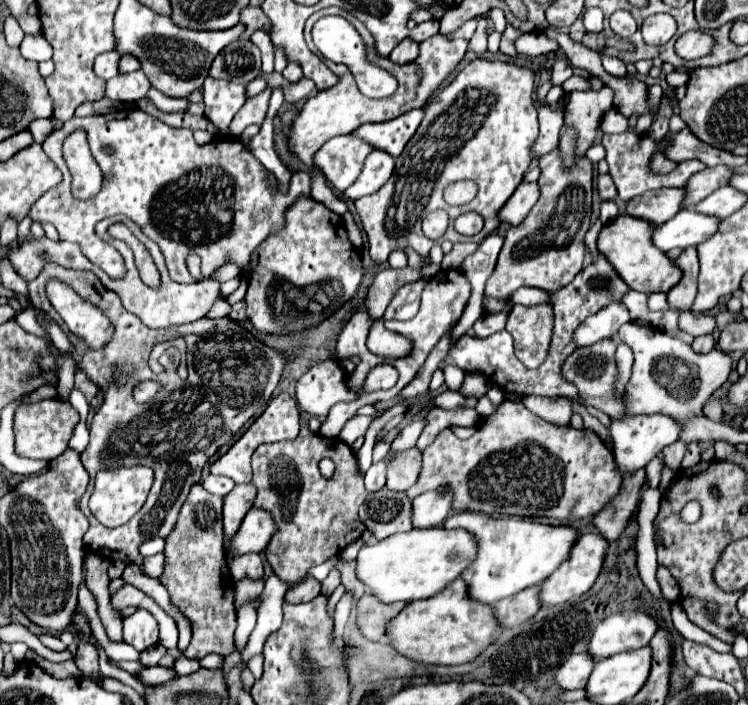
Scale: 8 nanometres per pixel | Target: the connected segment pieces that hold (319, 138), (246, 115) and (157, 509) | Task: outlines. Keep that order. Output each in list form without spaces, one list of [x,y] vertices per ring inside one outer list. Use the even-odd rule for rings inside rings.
[[[434,35],[426,41],[420,43],[420,55],[416,61],[408,63],[408,65],[392,65],[388,59],[376,59],[370,57],[370,61],[382,69],[386,69],[390,75],[394,75],[398,79],[398,89],[384,99],[370,99],[366,95],[362,95],[356,87],[356,81],[350,73],[348,67],[344,65],[336,65],[332,61],[328,61],[326,65],[340,77],[340,81],[326,89],[326,91],[318,91],[316,95],[308,97],[304,107],[300,109],[300,113],[294,117],[292,121],[292,129],[288,135],[288,149],[290,153],[298,155],[298,159],[302,163],[306,163],[308,167],[312,167],[312,153],[316,153],[328,139],[336,137],[336,135],[346,135],[352,133],[354,129],[358,129],[364,123],[382,123],[382,121],[390,121],[396,119],[412,109],[422,107],[430,95],[440,87],[440,83],[456,69],[456,65],[464,59],[468,41],[464,39],[446,39],[440,35]]]
[[[272,89],[262,91],[256,97],[250,97],[244,106],[236,113],[231,124],[230,131],[235,137],[239,137],[250,125],[262,125],[266,119],[268,111],[268,101],[270,101]]]
[[[220,317],[220,319],[202,319],[202,321],[198,321],[198,323],[190,323],[190,325],[180,325],[180,327],[172,327],[172,329],[168,329],[170,333],[172,333],[172,337],[184,337],[184,341],[186,341],[186,361],[188,361],[188,379],[186,381],[180,381],[180,379],[174,379],[174,377],[160,377],[160,383],[162,383],[162,389],[160,389],[160,393],[156,393],[156,397],[154,397],[154,401],[152,403],[144,403],[144,405],[140,405],[140,403],[136,403],[134,401],[134,397],[132,397],[132,391],[134,391],[134,387],[136,387],[136,383],[140,383],[140,381],[144,381],[144,379],[150,379],[150,375],[146,375],[146,373],[142,373],[142,371],[138,371],[138,367],[136,367],[136,371],[134,373],[126,373],[126,383],[120,383],[120,381],[116,381],[116,377],[110,373],[110,357],[150,357],[150,351],[152,351],[152,347],[156,345],[156,341],[162,341],[162,331],[152,331],[152,329],[144,329],[144,333],[140,335],[140,337],[128,337],[128,327],[122,327],[118,333],[116,333],[116,339],[112,341],[112,345],[108,345],[108,347],[104,347],[102,351],[90,351],[78,337],[74,337],[70,343],[72,343],[72,351],[70,351],[70,359],[74,361],[74,365],[76,365],[76,369],[82,369],[86,375],[88,375],[88,379],[92,381],[92,383],[96,383],[98,387],[100,387],[100,391],[104,391],[104,403],[102,403],[102,407],[100,407],[100,413],[96,413],[94,417],[92,417],[92,423],[90,423],[90,443],[88,443],[88,447],[82,451],[82,463],[84,463],[84,467],[86,467],[86,471],[90,473],[90,477],[94,477],[100,469],[112,469],[112,467],[120,467],[120,463],[122,463],[122,467],[128,467],[128,465],[146,465],[146,467],[150,467],[152,471],[154,471],[154,475],[156,475],[156,479],[154,479],[154,487],[152,487],[152,491],[150,491],[150,495],[148,495],[148,499],[146,499],[146,505],[130,519],[130,523],[126,523],[126,525],[120,525],[118,529],[108,529],[108,527],[104,527],[92,513],[90,513],[90,509],[88,509],[88,497],[90,497],[90,493],[92,493],[92,489],[88,489],[88,493],[82,497],[82,501],[80,501],[80,507],[82,507],[82,511],[84,511],[84,515],[90,519],[90,529],[88,529],[88,533],[84,535],[84,547],[88,549],[88,551],[92,551],[92,553],[100,553],[104,559],[122,559],[122,561],[128,561],[128,563],[136,563],[136,565],[140,565],[142,567],[142,557],[140,557],[140,553],[138,553],[138,545],[142,543],[142,541],[146,541],[146,539],[152,539],[152,537],[166,537],[168,533],[170,533],[170,527],[176,523],[176,517],[178,517],[178,513],[180,513],[180,505],[184,503],[184,499],[186,499],[186,495],[188,495],[188,489],[196,483],[196,481],[200,481],[200,473],[202,473],[202,467],[208,463],[208,459],[222,447],[222,445],[226,445],[232,437],[234,437],[234,433],[238,433],[238,429],[248,421],[248,419],[252,419],[254,415],[256,415],[256,411],[262,411],[264,407],[266,407],[266,403],[270,401],[270,397],[272,397],[272,393],[274,393],[274,389],[278,387],[278,381],[280,381],[280,377],[282,377],[282,371],[284,371],[284,367],[286,367],[286,363],[288,363],[288,357],[284,357],[280,351],[276,351],[276,349],[272,349],[272,347],[266,347],[262,341],[254,341],[254,335],[250,333],[250,331],[246,331],[244,327],[240,327],[238,323],[234,323],[230,317]],[[140,417],[148,417],[148,423],[136,423],[136,419],[140,419]]]

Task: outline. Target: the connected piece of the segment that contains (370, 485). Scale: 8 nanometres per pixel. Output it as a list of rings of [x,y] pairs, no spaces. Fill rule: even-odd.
[[[386,455],[382,461],[378,463],[372,463],[372,467],[366,471],[366,489],[368,491],[376,491],[376,487],[384,487],[386,483],[386,469],[388,469],[388,459],[390,455]]]

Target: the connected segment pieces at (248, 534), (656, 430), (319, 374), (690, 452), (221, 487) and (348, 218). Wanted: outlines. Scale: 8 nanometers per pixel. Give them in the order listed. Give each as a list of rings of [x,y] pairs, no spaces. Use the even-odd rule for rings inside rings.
[[[250,509],[238,529],[238,533],[230,539],[228,553],[232,555],[246,555],[246,553],[260,553],[268,543],[268,537],[276,527],[272,525],[272,515],[264,513],[262,509]]]
[[[654,415],[654,417],[632,417],[628,421],[612,421],[608,431],[614,439],[614,459],[620,463],[628,461],[628,467],[616,467],[616,471],[620,475],[632,475],[638,469],[646,467],[648,461],[652,461],[664,447],[668,447],[678,439],[680,425],[676,425],[672,417]]]
[[[326,359],[324,363],[314,365],[296,383],[298,405],[318,419],[324,419],[334,403],[348,401],[348,397],[352,397],[352,391],[346,387],[338,361]]]
[[[690,443],[684,458],[682,459],[682,467],[692,467],[700,461],[700,447],[696,443]]]
[[[208,475],[204,481],[202,481],[204,489],[212,495],[218,495],[218,497],[224,497],[226,493],[232,491],[232,487],[236,485],[234,481],[230,481],[228,477],[222,477],[222,475]]]
[[[346,211],[346,213],[342,215],[342,219],[344,219],[346,231],[348,231],[348,239],[350,239],[350,243],[352,243],[356,249],[360,249],[360,247],[362,247],[362,233],[360,233],[358,225],[354,223],[354,219],[352,219],[352,213],[350,213],[350,211]]]

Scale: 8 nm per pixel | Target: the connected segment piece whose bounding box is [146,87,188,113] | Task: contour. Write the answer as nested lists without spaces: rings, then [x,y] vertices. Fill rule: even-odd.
[[[150,89],[150,93],[146,95],[160,111],[164,111],[164,113],[174,113],[174,111],[178,111],[178,113],[184,113],[186,111],[186,107],[188,107],[188,101],[186,99],[174,99],[174,97],[164,97],[158,89]]]

